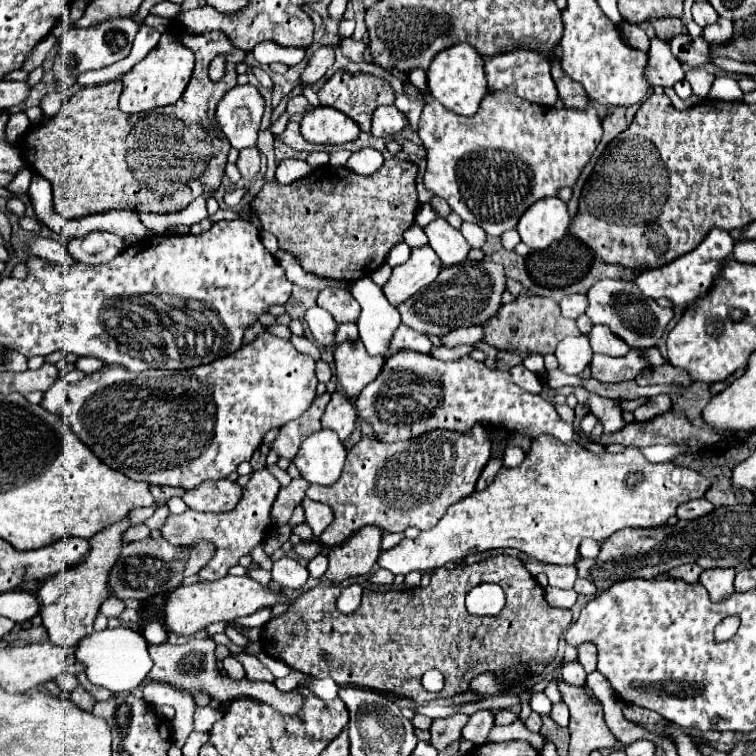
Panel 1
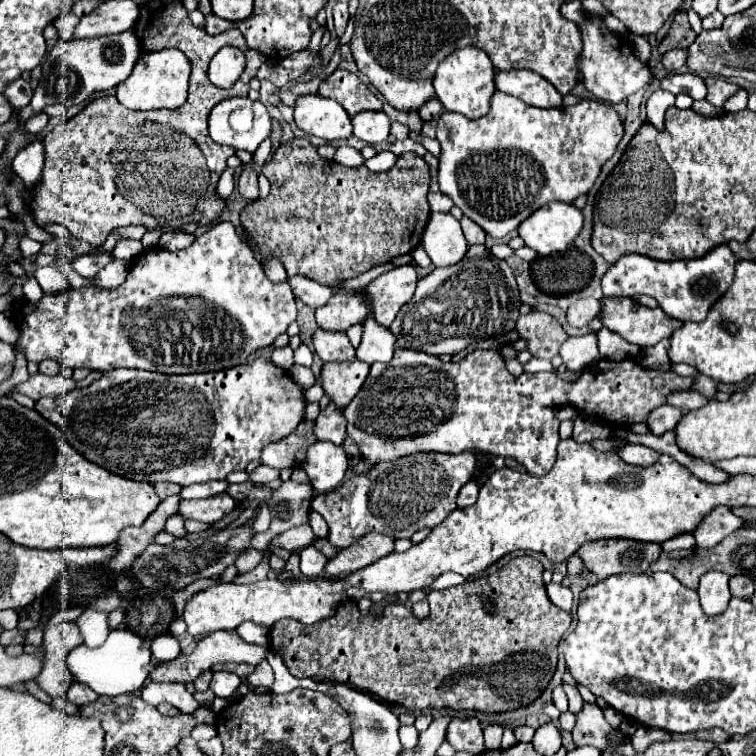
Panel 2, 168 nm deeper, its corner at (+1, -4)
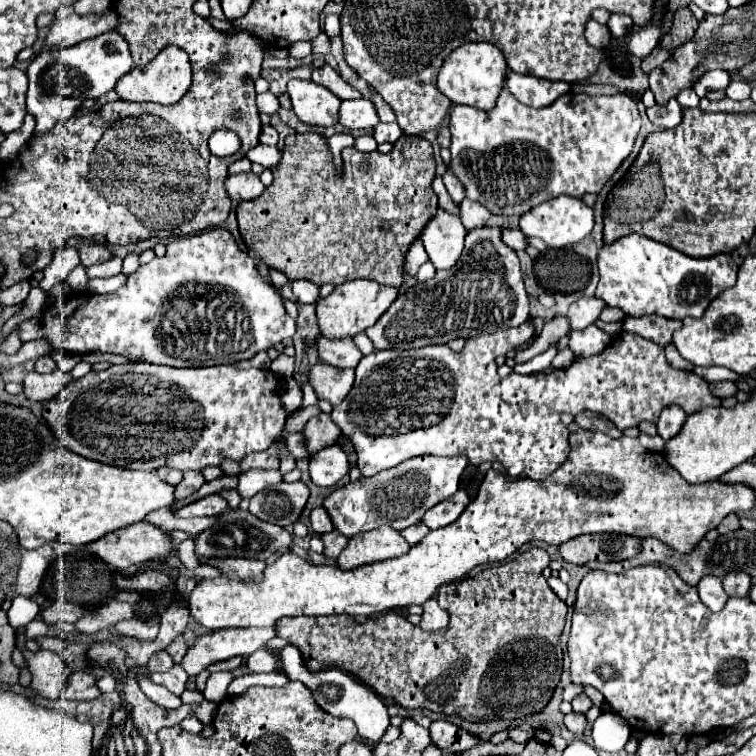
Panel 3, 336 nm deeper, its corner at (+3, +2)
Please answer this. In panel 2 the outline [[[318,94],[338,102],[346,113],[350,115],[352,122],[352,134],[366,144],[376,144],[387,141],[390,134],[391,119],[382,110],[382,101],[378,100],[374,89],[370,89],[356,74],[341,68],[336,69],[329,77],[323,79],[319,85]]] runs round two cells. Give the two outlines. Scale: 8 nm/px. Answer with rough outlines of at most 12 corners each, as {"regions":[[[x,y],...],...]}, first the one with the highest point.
{"regions":[[[336,69],[318,94],[338,102],[352,118],[381,111],[382,101],[356,74]],[[359,111],[352,134],[366,144],[387,141],[391,119],[381,111]]]}

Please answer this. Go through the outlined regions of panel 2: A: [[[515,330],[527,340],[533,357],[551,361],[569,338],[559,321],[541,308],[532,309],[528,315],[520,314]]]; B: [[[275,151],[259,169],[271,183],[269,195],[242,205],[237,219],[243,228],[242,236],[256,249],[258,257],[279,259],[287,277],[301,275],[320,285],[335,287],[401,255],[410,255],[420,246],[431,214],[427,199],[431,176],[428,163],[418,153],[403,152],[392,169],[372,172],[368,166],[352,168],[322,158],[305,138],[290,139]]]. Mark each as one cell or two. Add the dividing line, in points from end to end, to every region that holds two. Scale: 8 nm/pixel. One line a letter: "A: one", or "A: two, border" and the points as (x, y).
A: one
B: one

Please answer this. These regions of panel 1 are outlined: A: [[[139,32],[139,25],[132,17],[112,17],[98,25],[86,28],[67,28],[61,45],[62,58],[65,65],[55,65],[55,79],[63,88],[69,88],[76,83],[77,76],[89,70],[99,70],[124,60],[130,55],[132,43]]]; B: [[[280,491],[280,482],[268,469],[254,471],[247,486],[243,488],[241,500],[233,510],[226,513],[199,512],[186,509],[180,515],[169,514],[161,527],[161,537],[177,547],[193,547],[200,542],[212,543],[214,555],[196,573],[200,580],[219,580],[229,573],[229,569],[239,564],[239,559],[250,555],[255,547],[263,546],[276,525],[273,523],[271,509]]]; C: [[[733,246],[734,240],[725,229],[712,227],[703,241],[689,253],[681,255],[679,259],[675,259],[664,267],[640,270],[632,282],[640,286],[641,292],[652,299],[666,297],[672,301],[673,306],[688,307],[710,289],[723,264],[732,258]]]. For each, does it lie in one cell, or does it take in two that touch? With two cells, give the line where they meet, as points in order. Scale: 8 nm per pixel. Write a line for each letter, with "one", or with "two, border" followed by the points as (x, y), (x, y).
A: one
B: one
C: one

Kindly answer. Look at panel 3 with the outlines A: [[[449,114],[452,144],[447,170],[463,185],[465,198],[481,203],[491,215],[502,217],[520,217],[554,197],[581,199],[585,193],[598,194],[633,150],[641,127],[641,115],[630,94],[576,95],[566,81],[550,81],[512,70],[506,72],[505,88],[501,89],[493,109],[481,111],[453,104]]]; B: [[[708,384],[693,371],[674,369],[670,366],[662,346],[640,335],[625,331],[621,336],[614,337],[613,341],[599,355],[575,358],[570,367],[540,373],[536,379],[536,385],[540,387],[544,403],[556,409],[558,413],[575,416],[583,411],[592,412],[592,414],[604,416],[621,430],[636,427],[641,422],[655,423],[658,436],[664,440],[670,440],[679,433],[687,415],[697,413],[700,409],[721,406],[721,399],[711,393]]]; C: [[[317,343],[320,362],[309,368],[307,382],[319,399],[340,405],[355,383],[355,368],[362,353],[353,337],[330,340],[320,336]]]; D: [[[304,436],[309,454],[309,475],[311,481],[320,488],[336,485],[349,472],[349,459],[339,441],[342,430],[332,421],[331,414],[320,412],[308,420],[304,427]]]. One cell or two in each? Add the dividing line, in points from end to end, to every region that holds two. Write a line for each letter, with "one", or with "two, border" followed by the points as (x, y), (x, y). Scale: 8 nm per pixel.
A: two, border (505, 87), (521, 102), (534, 107), (545, 106), (561, 94), (570, 92)
B: two, border (687, 414), (676, 404), (668, 404), (658, 414), (656, 423)
C: two, border (320, 362), (332, 364), (335, 367), (354, 368)
D: two, border (338, 443), (328, 444), (309, 454)

